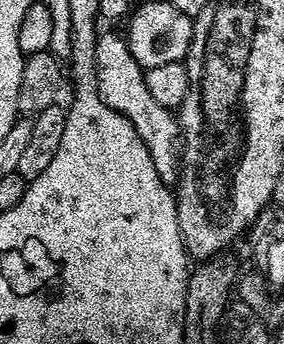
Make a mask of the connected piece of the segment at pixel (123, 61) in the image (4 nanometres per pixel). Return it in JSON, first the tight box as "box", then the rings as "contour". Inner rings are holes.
{"box":[96,31,180,184],"contour":[[[114,31],[99,34],[96,45],[96,73],[98,74],[98,92],[102,99],[116,113],[128,117],[144,145],[148,145],[148,153],[152,153],[152,161],[156,165],[156,173],[167,183],[173,184],[180,170],[180,128],[171,108],[160,105],[152,97],[146,84],[146,73],[130,52],[130,45],[125,34]]]}

